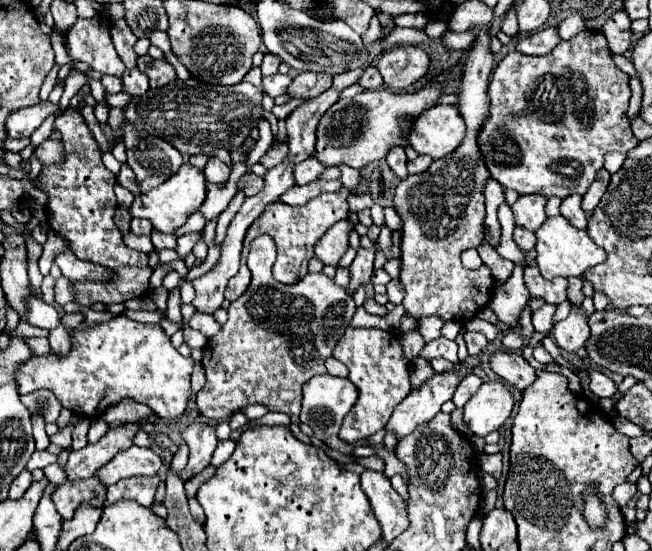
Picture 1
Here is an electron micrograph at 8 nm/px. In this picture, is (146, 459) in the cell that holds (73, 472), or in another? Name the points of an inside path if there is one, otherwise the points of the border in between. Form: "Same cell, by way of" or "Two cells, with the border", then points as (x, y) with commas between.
Two cells, with the border (94, 478), (98, 468), (106, 465), (117, 453), (129, 449), (134, 444)

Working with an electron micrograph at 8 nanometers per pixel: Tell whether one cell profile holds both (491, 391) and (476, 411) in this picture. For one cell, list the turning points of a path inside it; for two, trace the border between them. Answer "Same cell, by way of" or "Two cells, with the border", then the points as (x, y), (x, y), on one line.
Same cell, by way of (482, 401)

